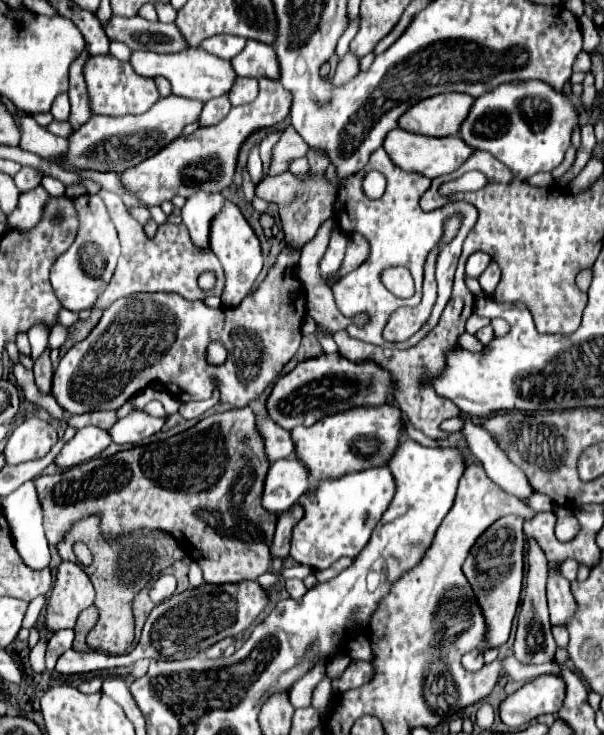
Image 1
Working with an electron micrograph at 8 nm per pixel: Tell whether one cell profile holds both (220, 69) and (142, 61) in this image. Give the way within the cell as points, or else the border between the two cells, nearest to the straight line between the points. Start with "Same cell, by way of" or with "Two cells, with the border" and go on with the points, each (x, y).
Same cell, by way of (181, 63)

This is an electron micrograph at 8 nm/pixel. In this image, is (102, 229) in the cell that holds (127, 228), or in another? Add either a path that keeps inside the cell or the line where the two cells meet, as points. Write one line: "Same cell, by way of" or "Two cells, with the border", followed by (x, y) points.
Two cells, with the border (95, 309), (96, 302), (110, 283), (117, 268), (117, 261), (121, 256), (121, 242), (112, 220)

